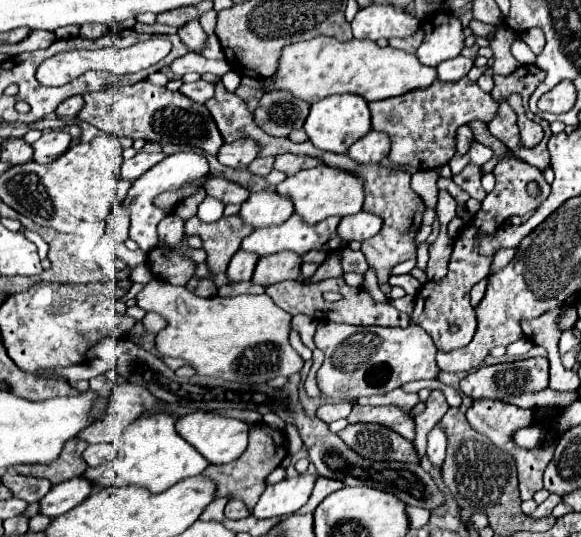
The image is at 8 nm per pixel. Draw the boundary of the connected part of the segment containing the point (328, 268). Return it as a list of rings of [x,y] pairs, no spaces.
[[[336,251],[336,253],[330,253],[330,257],[318,267],[318,271],[310,279],[300,277],[300,281],[304,281],[304,283],[318,283],[318,281],[330,279],[330,277],[342,277],[342,273],[344,271],[340,267],[340,257],[338,257],[338,251]]]

